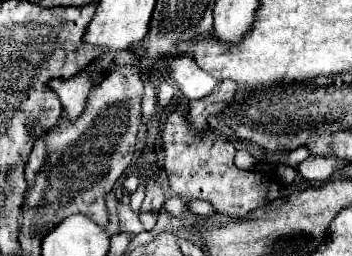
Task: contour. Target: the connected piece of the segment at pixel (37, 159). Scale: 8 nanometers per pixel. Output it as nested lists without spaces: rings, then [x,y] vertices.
[[[38,135],[36,145],[34,145],[34,149],[32,149],[32,153],[30,153],[30,159],[28,159],[28,163],[26,163],[26,181],[28,181],[28,187],[34,183],[34,177],[36,177],[38,169],[40,169],[42,163],[44,163],[44,155],[46,155],[44,137]]]

